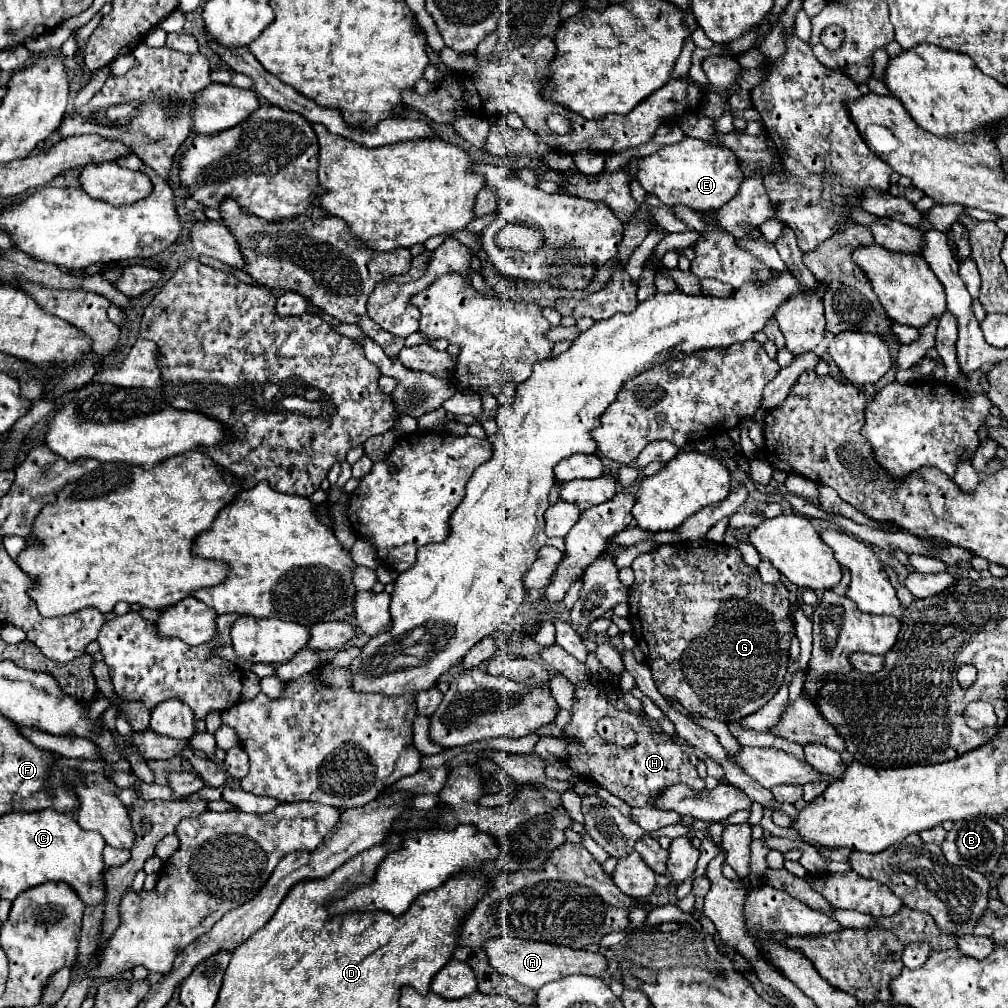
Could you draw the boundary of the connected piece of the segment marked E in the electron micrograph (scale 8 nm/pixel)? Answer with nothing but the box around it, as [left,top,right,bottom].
[634,138,744,210]

